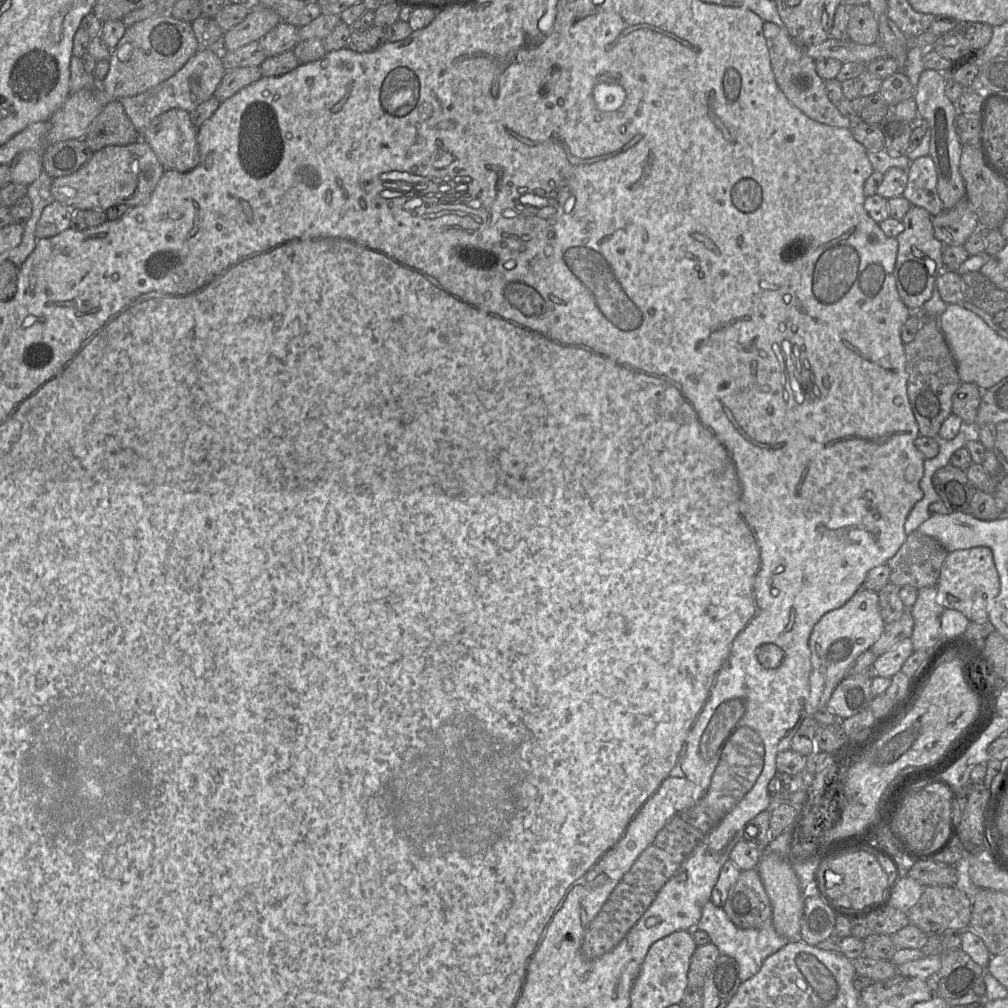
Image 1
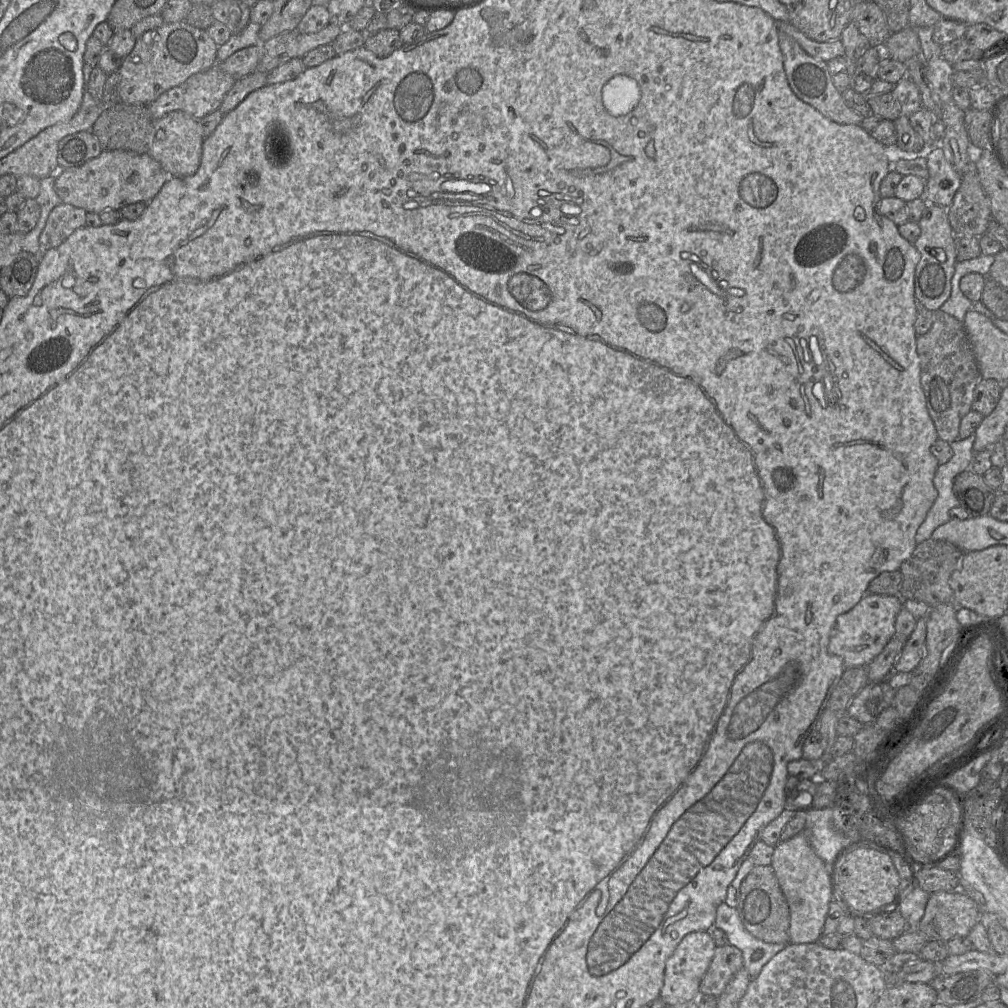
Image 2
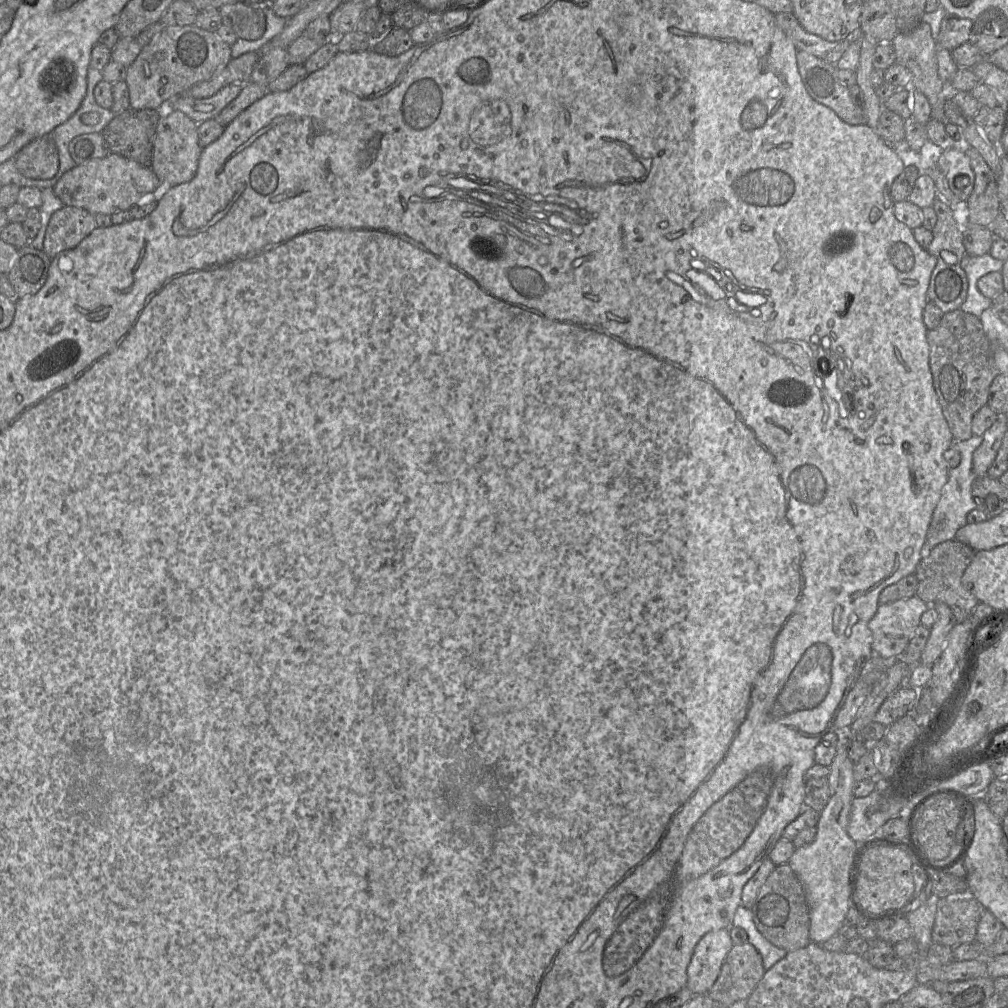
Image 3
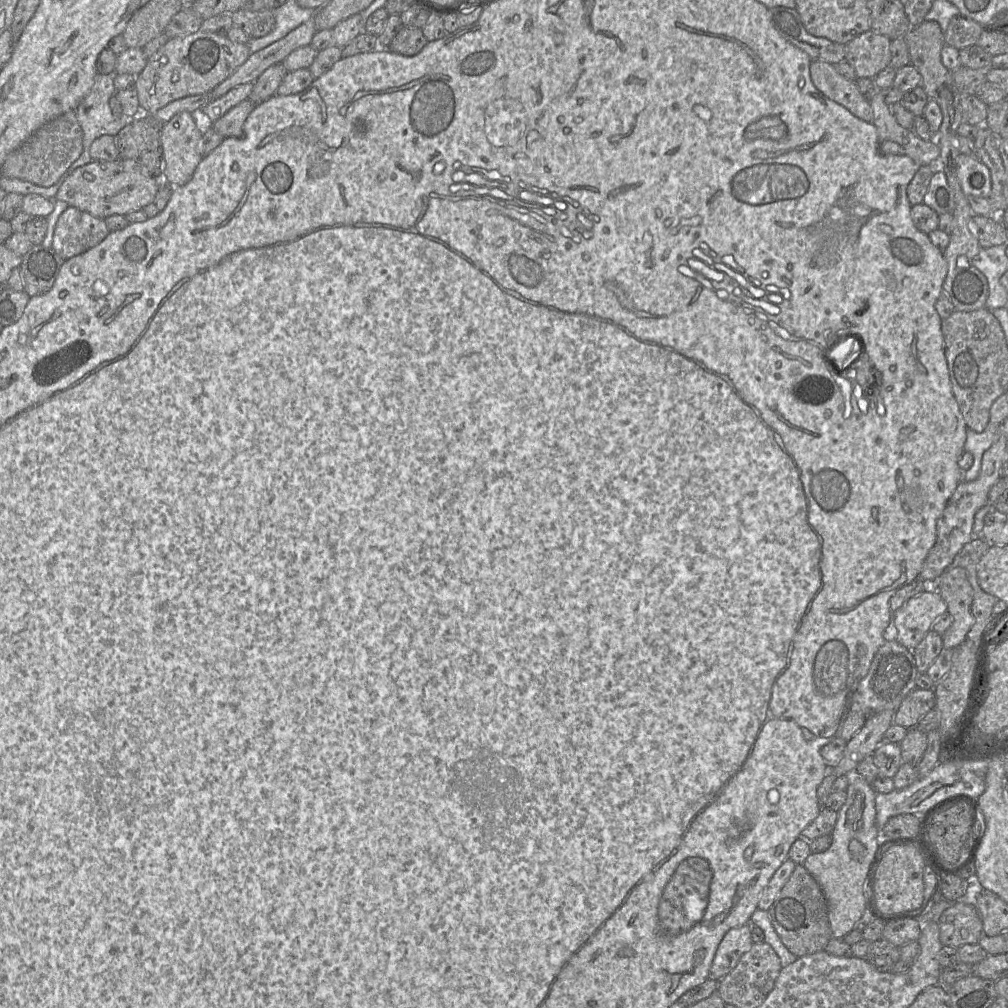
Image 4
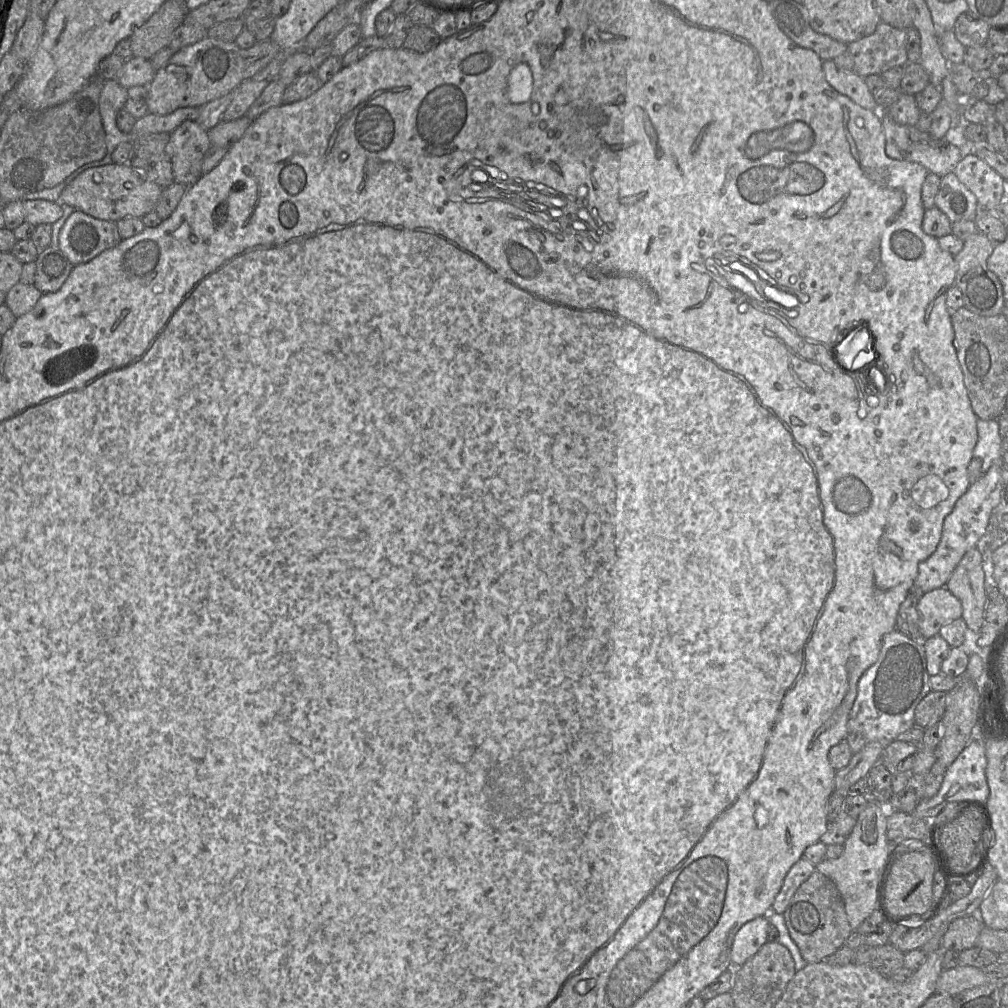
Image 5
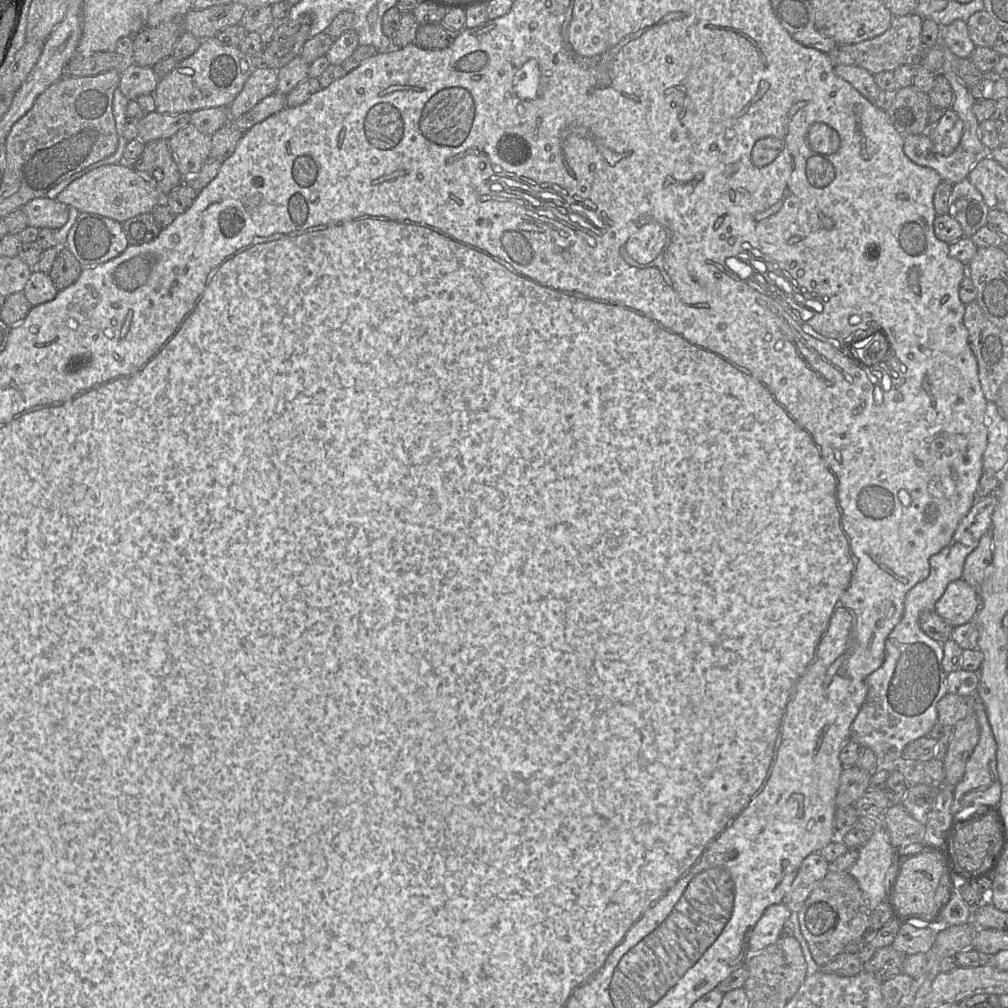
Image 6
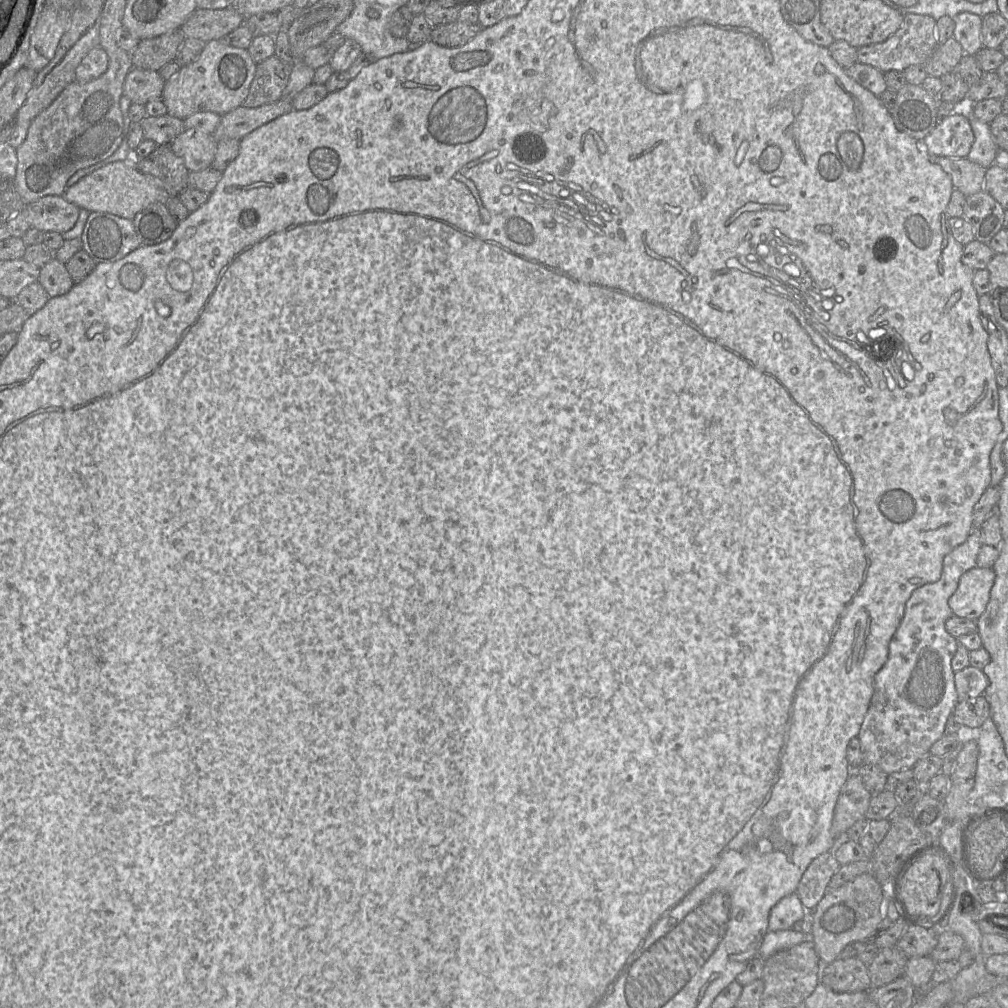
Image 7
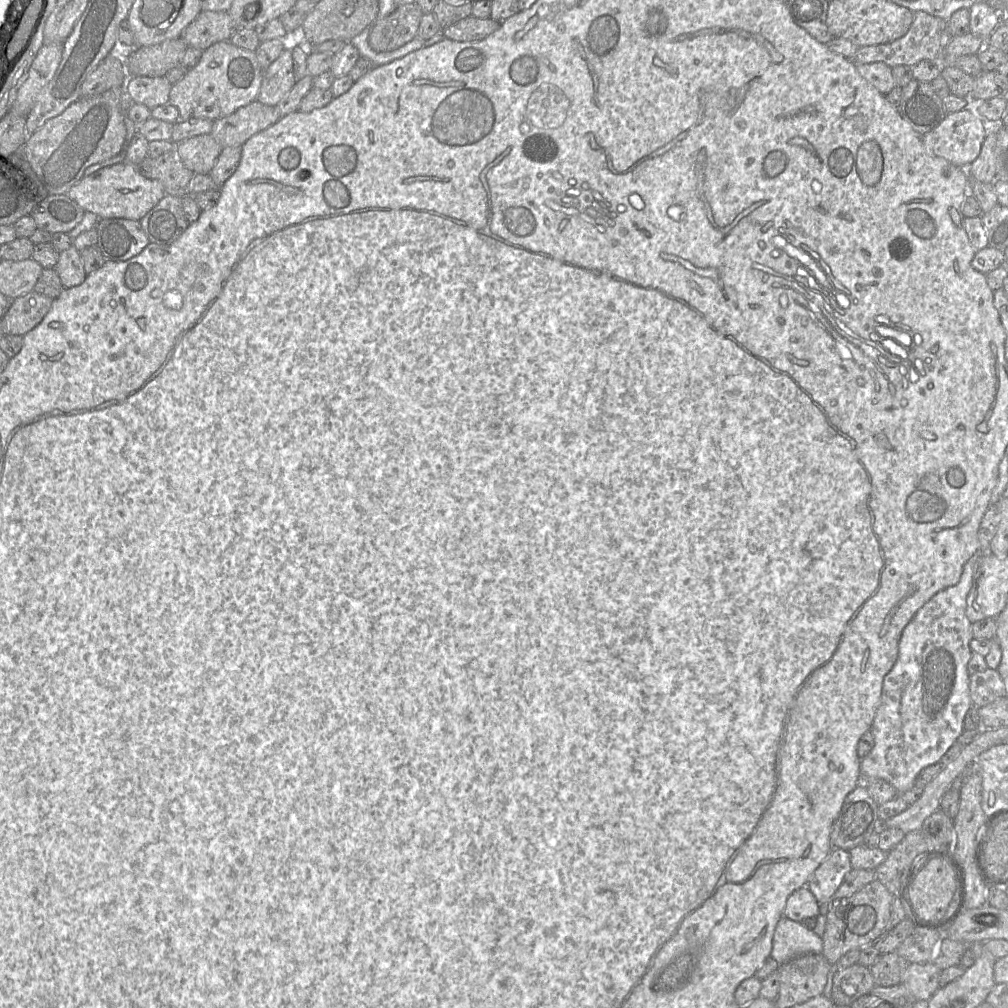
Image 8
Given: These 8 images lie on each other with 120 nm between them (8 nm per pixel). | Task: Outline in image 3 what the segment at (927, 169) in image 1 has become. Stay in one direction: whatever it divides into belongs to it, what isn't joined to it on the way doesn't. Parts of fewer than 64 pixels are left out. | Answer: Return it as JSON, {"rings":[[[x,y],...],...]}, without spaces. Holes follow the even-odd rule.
{"rings":[[[955,148],[944,150],[938,160],[938,167],[953,194],[966,201],[975,185],[975,173],[968,155]]]}

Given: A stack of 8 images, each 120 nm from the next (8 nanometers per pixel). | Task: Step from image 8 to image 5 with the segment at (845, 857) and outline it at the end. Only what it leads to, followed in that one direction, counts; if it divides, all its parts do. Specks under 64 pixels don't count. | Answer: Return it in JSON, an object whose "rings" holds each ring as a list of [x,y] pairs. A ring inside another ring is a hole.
{"rings":[[[801,857],[788,871],[770,911],[783,914],[801,884],[816,870],[814,864]]]}

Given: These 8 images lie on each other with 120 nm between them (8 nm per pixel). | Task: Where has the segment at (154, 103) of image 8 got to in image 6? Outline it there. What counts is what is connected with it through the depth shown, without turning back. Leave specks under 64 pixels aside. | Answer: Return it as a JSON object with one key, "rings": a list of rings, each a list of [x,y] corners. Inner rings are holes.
{"rings":[[[128,61],[121,71],[118,89],[128,100],[143,94],[153,94],[159,78],[151,67],[139,66]]]}

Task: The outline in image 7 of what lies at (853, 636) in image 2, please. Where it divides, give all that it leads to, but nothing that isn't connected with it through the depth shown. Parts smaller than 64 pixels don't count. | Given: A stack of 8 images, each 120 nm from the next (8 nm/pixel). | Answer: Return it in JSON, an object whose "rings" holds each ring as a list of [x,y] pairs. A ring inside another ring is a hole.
{"rings":[[[975,567],[964,573],[948,600],[953,615],[977,621],[987,607],[994,580],[992,568]]]}

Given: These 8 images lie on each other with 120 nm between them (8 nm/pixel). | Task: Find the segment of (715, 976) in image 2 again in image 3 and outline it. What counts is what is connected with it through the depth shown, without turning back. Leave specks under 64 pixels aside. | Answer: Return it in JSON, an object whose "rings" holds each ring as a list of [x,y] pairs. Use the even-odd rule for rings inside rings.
{"rings":[[[734,945],[707,995],[713,1001],[727,1006],[739,1000],[747,1000],[765,972],[762,956],[753,945]]]}

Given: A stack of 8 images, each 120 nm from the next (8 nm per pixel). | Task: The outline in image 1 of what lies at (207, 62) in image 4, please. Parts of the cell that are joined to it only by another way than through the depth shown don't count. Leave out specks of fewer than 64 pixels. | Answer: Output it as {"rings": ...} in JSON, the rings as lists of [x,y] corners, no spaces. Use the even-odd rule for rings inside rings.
{"rings":[[[169,15],[147,18],[127,27],[117,46],[111,50],[108,60],[109,70],[101,82],[101,86],[114,100],[138,95],[173,76],[199,49],[191,23]]]}

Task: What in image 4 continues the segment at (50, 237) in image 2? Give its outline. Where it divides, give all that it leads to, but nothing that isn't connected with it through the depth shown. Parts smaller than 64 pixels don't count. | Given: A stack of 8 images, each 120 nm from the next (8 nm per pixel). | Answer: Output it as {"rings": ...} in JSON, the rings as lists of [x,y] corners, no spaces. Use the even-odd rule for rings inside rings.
{"rings":[[[69,206],[58,218],[52,248],[67,260],[95,247],[109,233],[104,219]]]}

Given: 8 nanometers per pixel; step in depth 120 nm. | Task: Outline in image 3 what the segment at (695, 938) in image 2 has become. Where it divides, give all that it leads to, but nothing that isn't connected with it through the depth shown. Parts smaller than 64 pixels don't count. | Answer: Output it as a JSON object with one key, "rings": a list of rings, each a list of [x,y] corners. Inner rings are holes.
{"rings":[[[728,929],[708,932],[699,940],[687,968],[686,987],[694,995],[706,994],[713,986],[733,946]]]}

